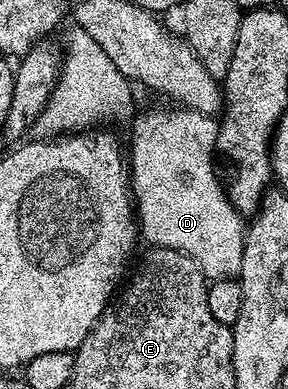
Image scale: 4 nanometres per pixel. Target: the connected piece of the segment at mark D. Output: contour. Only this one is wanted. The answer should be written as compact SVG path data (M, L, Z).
M173 108L138 111L131 121L133 129L129 132L129 144L133 149L128 149L127 164L131 169L131 196L135 201L140 235L149 246L185 253L199 266L206 281L240 277L247 224L242 213L231 206L217 178L215 142L218 121L213 116L204 116L202 112Z

